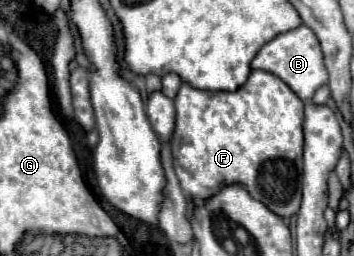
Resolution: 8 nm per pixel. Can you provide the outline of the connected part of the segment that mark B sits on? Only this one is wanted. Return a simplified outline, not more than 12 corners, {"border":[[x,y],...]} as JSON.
{"border":[[303,24],[267,42],[251,68],[279,76],[303,102],[327,84]]}

